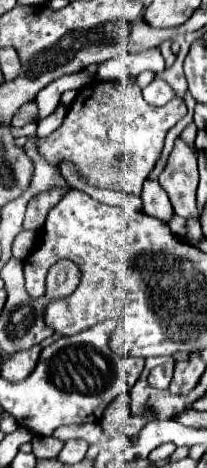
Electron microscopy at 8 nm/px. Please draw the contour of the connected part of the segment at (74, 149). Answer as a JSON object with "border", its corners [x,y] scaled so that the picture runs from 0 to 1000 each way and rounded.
{"border":[[[575,171],[449,175],[372,197],[304,269],[227,295],[179,295],[179,321],[266,359],[295,346],[343,346],[440,397],[671,419],[691,389],[720,380],[720,316],[787,316],[816,274],[894,244],[884,209],[845,209],[778,231],[710,222],[652,171],[614,179]]]}

